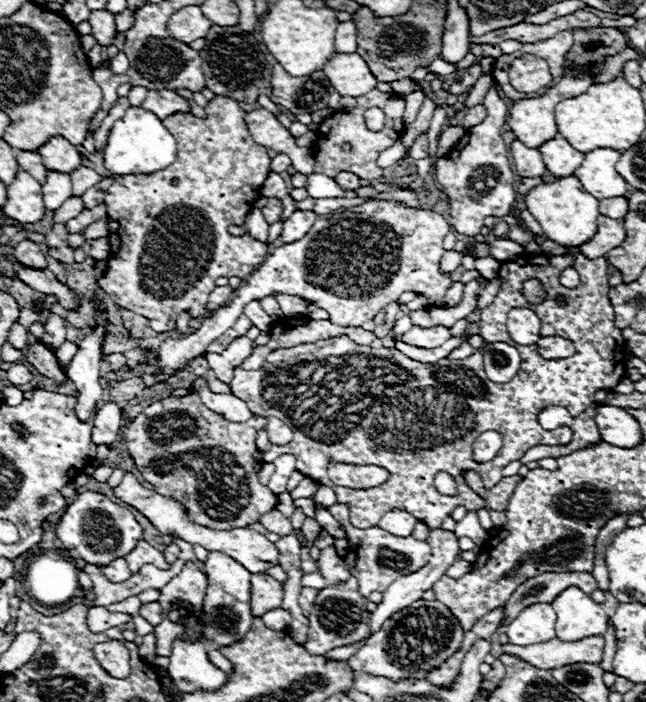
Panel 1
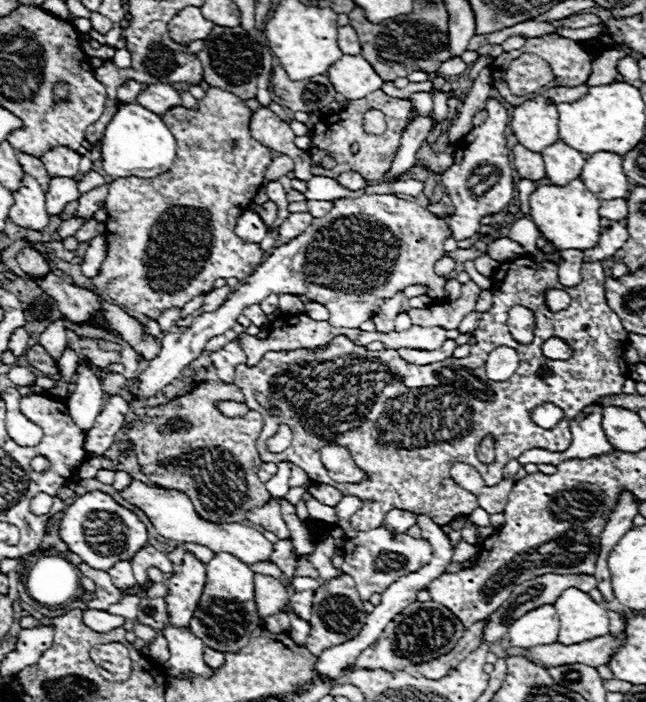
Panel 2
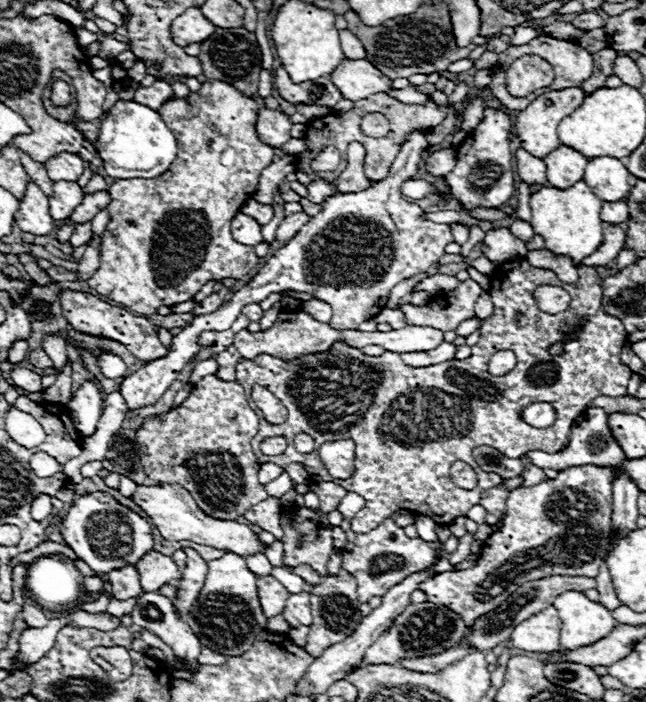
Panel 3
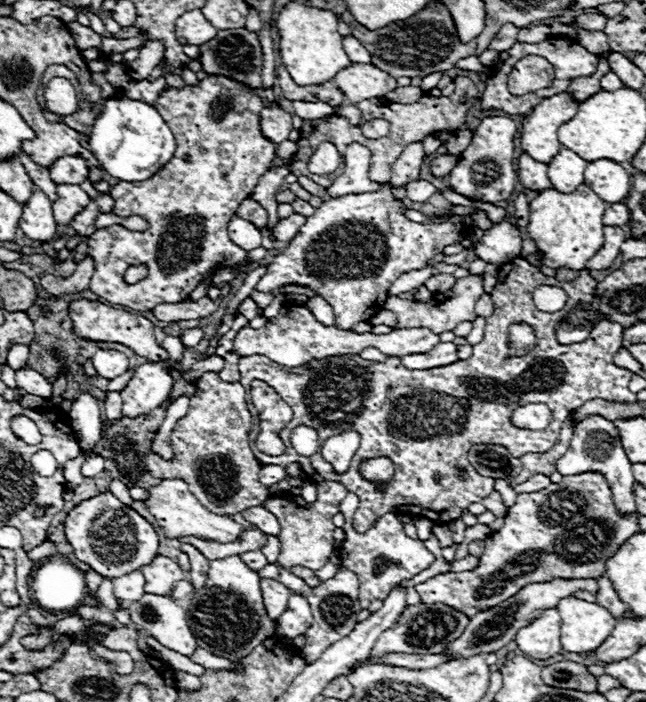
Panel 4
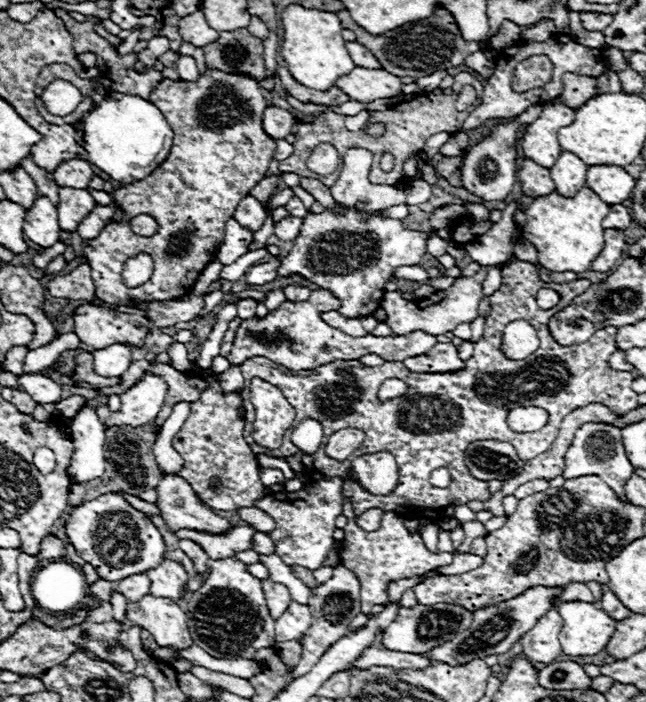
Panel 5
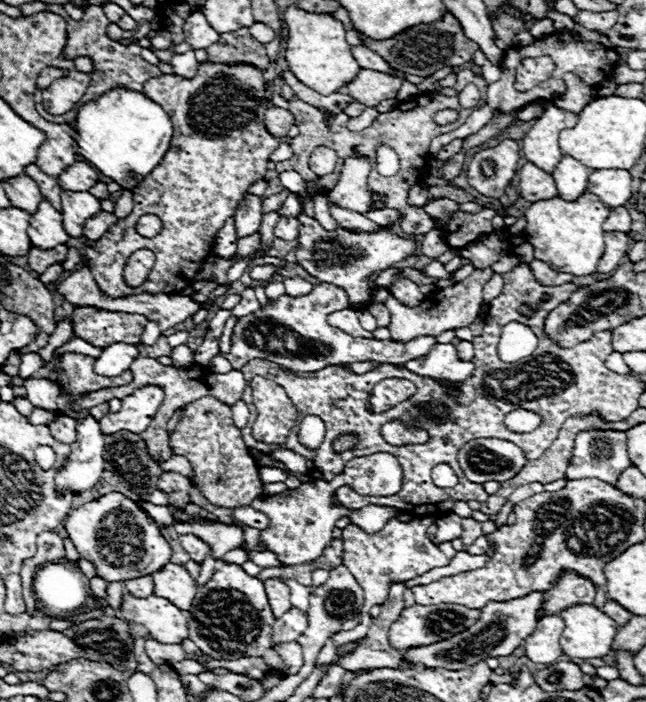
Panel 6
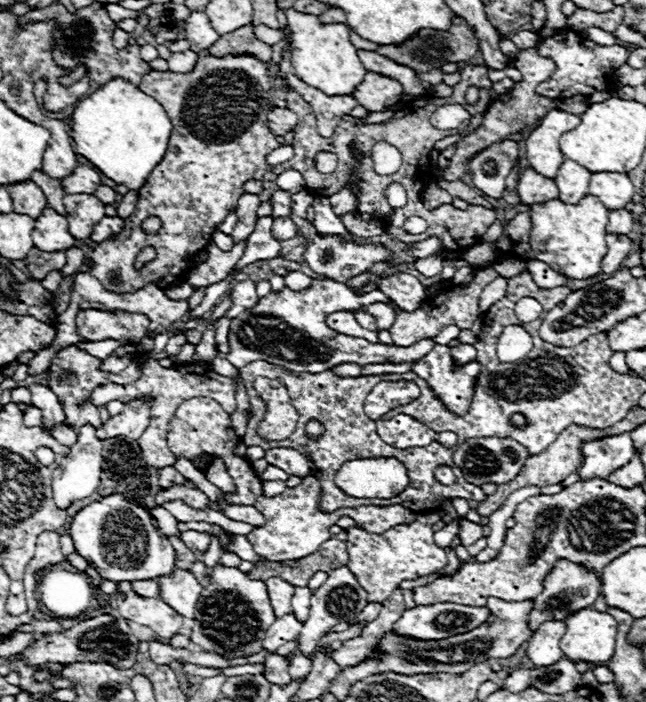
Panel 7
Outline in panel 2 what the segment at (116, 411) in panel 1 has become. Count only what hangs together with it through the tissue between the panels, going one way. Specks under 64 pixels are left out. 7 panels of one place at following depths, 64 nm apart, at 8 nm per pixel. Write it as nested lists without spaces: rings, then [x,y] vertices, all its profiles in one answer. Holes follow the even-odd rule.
[[[110,396],[96,416],[96,422],[92,430],[88,430],[86,436],[86,450],[88,454],[102,456],[104,450],[108,450],[116,438],[116,432],[124,426],[124,418],[128,412],[128,404],[120,396]]]

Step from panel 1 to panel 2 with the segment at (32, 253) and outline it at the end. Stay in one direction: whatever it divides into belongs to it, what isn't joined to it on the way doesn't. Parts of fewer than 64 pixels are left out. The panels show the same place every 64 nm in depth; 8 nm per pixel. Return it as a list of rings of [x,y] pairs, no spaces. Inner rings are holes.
[[[22,248],[22,250],[18,252],[16,260],[18,260],[20,268],[22,268],[26,274],[36,276],[36,278],[44,276],[44,274],[50,270],[46,258],[44,258],[38,250],[34,250],[34,248]]]

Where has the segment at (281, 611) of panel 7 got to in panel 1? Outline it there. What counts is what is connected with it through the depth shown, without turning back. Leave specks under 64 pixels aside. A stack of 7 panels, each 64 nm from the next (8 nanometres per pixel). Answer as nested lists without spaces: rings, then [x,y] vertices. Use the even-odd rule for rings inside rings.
[[[258,572],[250,576],[250,588],[252,588],[250,610],[254,616],[262,616],[272,608],[280,608],[284,598],[284,588],[278,580],[274,580],[264,572]]]

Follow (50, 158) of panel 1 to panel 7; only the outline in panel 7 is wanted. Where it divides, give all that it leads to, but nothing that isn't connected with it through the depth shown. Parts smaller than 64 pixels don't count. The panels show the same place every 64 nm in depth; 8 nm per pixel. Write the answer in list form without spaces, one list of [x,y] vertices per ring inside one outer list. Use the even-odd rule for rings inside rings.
[[[76,166],[70,176],[62,178],[62,188],[66,194],[76,194],[76,192],[88,192],[92,194],[100,186],[100,176],[94,168],[88,166]]]

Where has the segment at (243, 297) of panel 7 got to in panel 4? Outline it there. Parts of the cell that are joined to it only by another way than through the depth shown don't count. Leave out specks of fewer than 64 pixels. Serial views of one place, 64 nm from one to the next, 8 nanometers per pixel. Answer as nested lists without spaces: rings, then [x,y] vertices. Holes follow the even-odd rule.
[[[246,298],[246,300],[240,304],[240,314],[244,314],[248,320],[252,320],[252,318],[256,318],[256,316],[260,314],[260,308],[258,308],[258,304],[256,304],[254,300]]]

